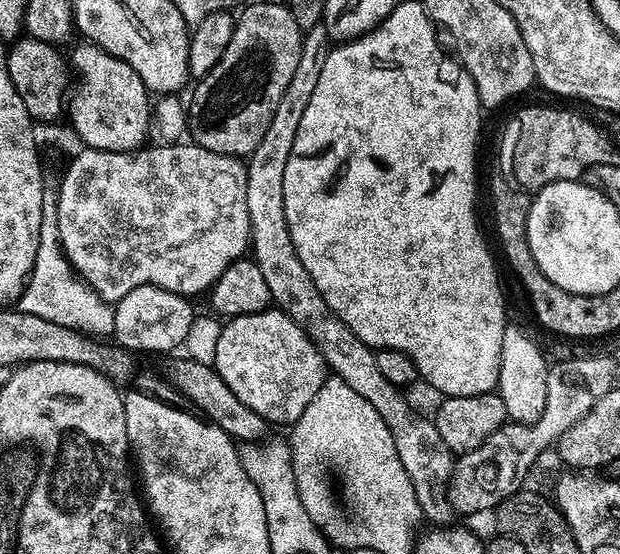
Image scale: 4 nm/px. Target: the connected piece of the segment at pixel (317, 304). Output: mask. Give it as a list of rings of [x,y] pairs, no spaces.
[[[322,23],[305,32],[298,66],[275,109],[270,128],[266,129],[266,135],[252,156],[247,158],[246,213],[250,213],[250,255],[258,269],[262,269],[262,278],[266,281],[266,289],[270,289],[272,303],[279,310],[285,311],[310,337],[324,359],[325,368],[331,374],[342,377],[342,381],[346,381],[354,393],[366,397],[366,401],[378,409],[378,415],[386,421],[394,437],[398,461],[402,461],[402,469],[406,469],[406,477],[410,477],[410,485],[414,485],[414,497],[418,497],[424,519],[436,527],[446,527],[454,518],[452,502],[448,496],[454,452],[448,448],[446,441],[442,441],[442,433],[438,433],[435,422],[431,418],[422,419],[415,415],[404,400],[405,392],[390,385],[390,381],[382,377],[382,372],[378,370],[376,351],[365,345],[326,305],[322,293],[318,293],[318,285],[314,285],[310,273],[306,273],[306,265],[302,265],[286,225],[286,207],[282,205],[282,176],[286,173],[299,122],[318,85],[323,62],[331,47],[332,40]]]

